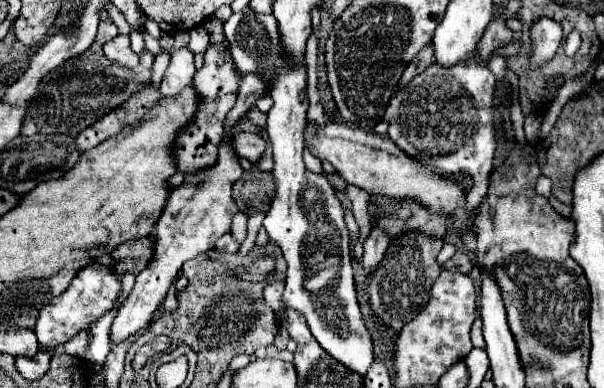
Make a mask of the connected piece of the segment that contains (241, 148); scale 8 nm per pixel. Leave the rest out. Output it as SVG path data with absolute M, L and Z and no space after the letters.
M235 132L229 138L229 144L237 156L247 158L251 164L255 164L261 158L261 154L265 152L263 138L259 134L253 134L253 132Z

